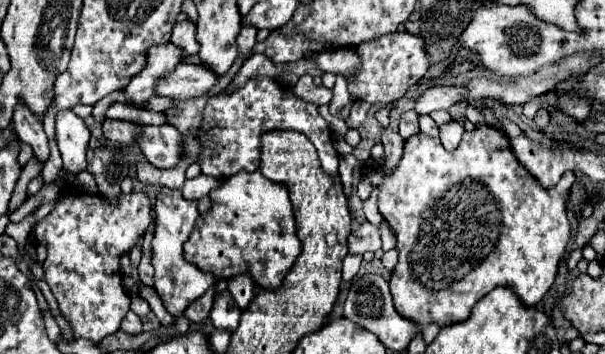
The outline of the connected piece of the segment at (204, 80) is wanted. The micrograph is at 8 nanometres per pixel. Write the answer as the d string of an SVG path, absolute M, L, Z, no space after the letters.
M181 63L177 71L159 81L157 95L171 99L197 99L209 95L217 83L219 75L203 63Z

